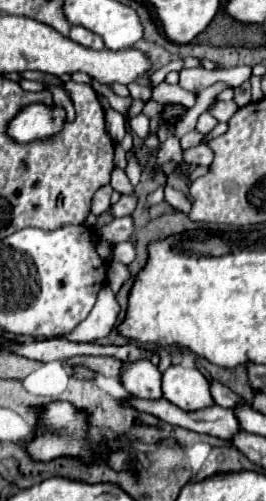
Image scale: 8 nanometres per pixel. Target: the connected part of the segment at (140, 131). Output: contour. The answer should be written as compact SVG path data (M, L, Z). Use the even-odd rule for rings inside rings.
M141 113L133 118L127 118L127 122L129 122L129 128L135 138L139 138L139 140L147 138L147 134L149 134L149 118L147 116Z

